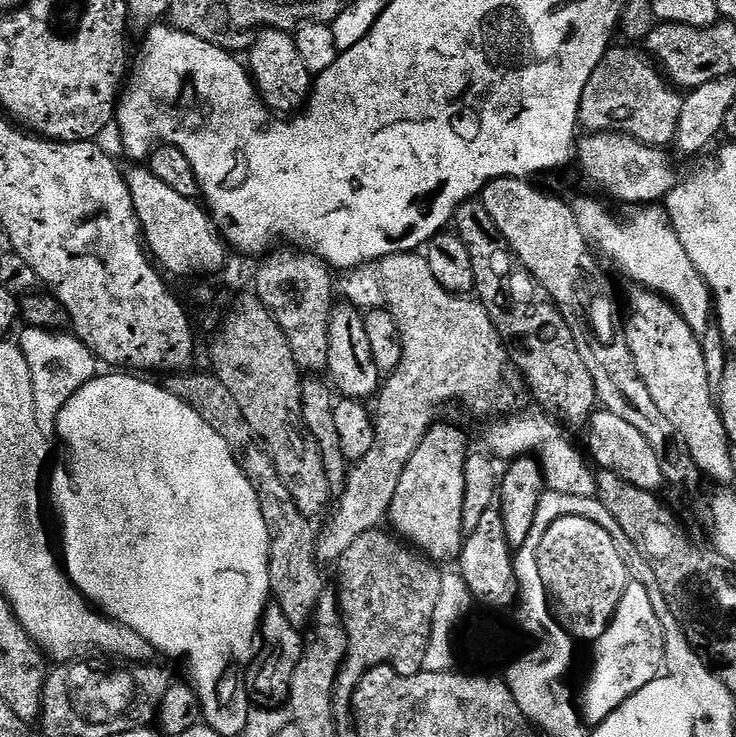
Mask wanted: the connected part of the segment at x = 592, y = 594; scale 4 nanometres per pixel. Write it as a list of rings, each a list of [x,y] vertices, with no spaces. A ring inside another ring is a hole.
[[[560,516],[544,532],[540,545],[536,548],[536,572],[538,583],[548,593],[548,599],[554,609],[554,615],[568,635],[591,641],[612,619],[612,613],[619,604],[622,594],[630,583],[628,564],[616,545],[616,540],[600,524],[587,520],[584,516]]]

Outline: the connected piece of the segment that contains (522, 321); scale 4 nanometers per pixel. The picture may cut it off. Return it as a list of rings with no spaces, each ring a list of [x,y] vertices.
[[[473,198],[460,204],[453,216],[453,225],[457,235],[466,244],[473,263],[473,291],[476,298],[490,315],[491,324],[498,330],[505,343],[511,346],[510,359],[513,367],[519,375],[522,374],[531,396],[538,402],[537,407],[564,424],[580,418],[589,419],[598,404],[593,378],[590,370],[582,364],[570,326],[562,317],[557,304],[553,302],[551,294],[521,266],[509,244],[502,238],[498,226],[490,218],[490,214],[486,213],[483,201]]]

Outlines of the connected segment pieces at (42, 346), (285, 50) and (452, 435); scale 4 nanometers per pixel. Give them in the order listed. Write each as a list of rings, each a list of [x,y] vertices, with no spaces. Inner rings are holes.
[[[25,327],[23,331],[18,343],[26,358],[26,366],[30,366],[30,382],[34,384],[34,414],[41,432],[48,434],[55,429],[62,406],[66,406],[72,395],[86,386],[86,382],[96,379],[98,358],[77,336],[67,331],[30,327]]]
[[[282,28],[257,31],[251,48],[247,49],[247,56],[246,64],[250,69],[252,83],[268,109],[276,114],[295,114],[303,109],[308,103],[308,93],[312,91],[314,76],[302,63],[291,31]]]
[[[436,422],[429,427],[422,442],[418,442],[414,454],[410,454],[410,462],[406,462],[406,466],[396,477],[396,489],[387,515],[390,524],[392,520],[391,531],[409,545],[415,546],[433,562],[441,562],[440,560],[456,562],[460,559],[460,550],[465,537],[463,512],[466,493],[463,487],[463,465],[469,455],[470,447],[468,448],[467,442],[464,441],[463,434],[452,424]]]

